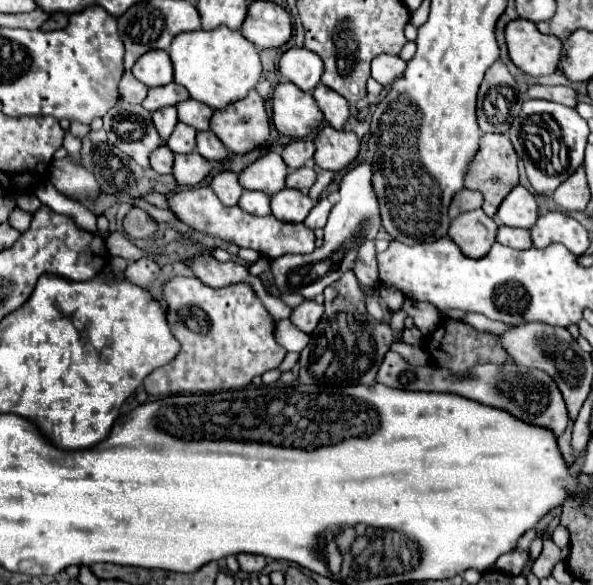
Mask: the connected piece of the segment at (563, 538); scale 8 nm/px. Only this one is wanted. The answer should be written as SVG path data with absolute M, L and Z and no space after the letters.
M556 527L554 529L554 533L552 533L552 541L560 547L560 549L564 549L564 547L568 547L568 543L570 543L570 533L566 533L566 527Z

